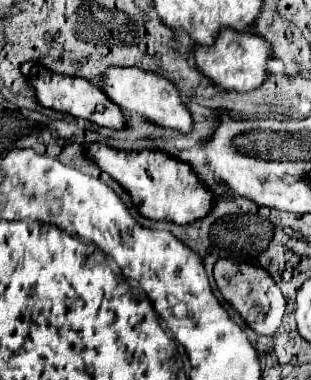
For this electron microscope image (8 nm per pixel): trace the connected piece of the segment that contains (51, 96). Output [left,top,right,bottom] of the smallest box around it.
[30,68,126,128]

